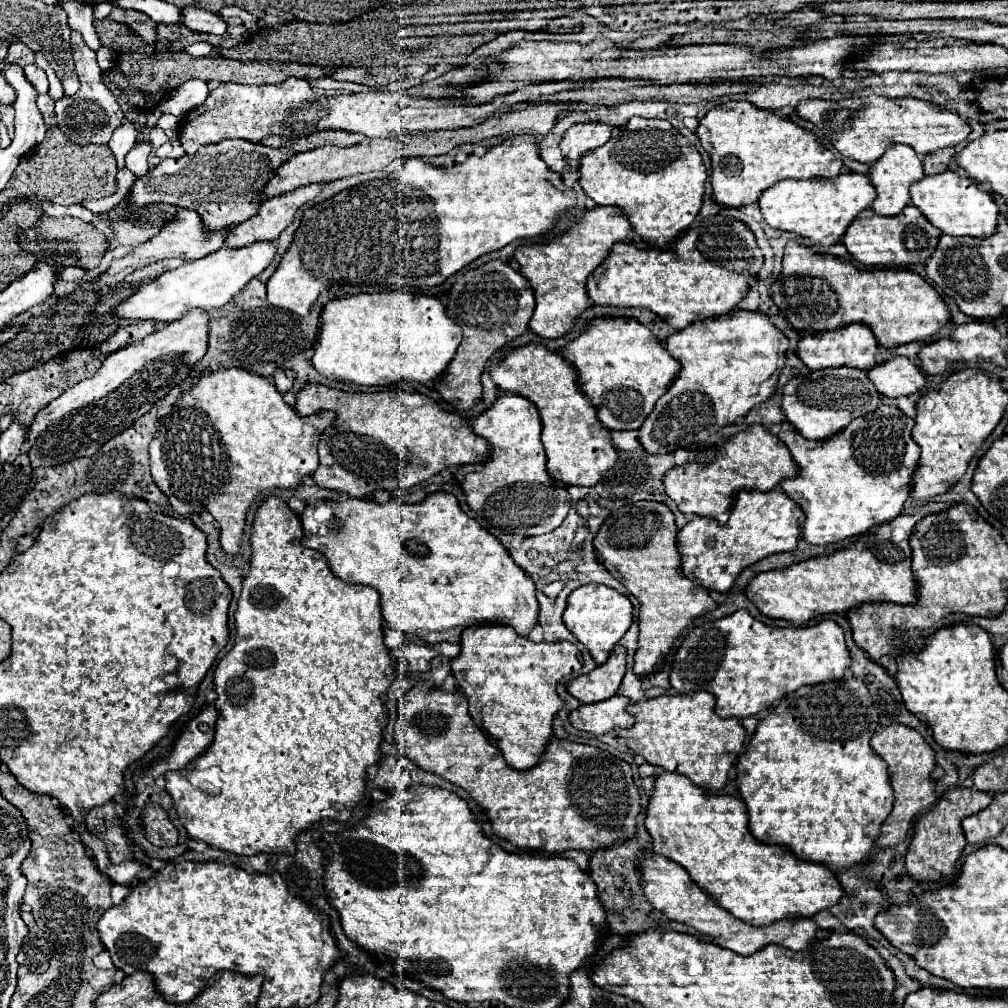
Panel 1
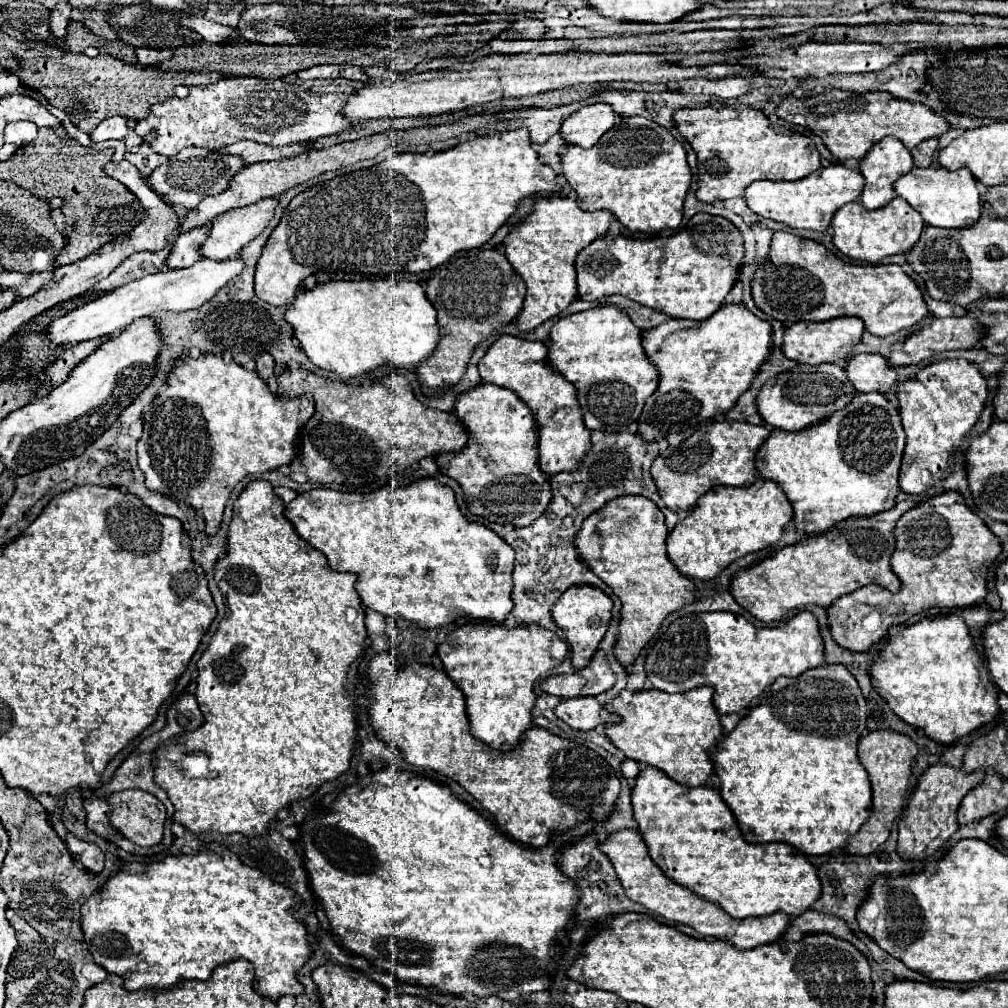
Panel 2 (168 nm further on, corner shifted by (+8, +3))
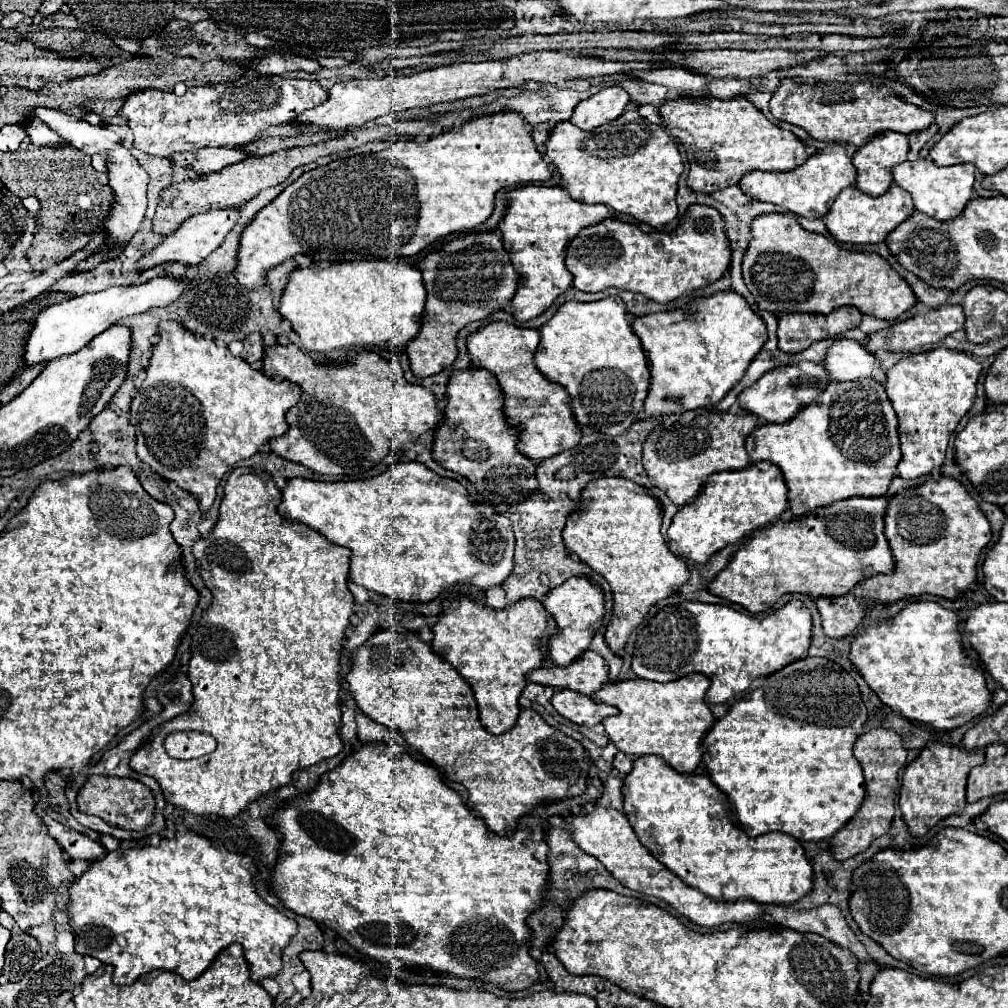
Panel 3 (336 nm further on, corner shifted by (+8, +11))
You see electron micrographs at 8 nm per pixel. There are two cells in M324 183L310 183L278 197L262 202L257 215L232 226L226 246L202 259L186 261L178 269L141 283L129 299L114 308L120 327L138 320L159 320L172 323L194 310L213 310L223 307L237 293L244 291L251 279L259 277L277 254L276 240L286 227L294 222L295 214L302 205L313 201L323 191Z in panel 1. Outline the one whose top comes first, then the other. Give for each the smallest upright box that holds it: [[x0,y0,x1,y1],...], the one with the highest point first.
[[226,183,324,247],[114,240,277,327]]

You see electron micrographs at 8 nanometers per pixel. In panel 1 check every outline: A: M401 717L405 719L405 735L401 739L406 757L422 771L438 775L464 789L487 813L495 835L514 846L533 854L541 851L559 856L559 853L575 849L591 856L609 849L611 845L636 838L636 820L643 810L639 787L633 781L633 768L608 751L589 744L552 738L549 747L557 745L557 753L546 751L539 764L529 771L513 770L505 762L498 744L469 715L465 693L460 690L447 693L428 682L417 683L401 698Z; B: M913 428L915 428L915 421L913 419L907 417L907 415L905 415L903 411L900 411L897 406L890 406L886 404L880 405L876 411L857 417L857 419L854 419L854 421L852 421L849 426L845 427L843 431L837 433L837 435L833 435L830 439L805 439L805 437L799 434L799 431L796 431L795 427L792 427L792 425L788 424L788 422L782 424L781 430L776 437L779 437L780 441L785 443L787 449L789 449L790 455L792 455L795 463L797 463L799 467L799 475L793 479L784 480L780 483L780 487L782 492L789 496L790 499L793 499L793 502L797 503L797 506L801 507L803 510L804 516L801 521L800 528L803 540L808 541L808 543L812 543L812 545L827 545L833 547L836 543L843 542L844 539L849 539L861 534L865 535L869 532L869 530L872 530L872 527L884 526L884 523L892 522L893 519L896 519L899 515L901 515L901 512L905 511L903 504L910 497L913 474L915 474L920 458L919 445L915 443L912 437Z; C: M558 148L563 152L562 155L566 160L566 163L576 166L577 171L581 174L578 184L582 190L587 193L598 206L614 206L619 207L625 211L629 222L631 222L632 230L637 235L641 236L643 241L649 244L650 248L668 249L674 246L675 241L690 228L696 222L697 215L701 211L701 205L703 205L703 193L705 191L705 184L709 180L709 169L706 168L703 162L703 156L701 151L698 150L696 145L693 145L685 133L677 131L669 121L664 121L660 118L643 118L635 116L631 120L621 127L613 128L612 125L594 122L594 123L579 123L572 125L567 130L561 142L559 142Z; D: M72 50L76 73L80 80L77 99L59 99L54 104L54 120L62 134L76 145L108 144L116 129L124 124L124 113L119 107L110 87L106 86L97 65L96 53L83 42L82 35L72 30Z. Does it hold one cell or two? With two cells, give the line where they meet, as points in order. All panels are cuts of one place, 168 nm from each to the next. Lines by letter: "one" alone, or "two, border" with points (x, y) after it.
A: one
B: one
C: two, border (614, 128), (609, 138), (600, 146), (589, 150), (576, 166)
D: one

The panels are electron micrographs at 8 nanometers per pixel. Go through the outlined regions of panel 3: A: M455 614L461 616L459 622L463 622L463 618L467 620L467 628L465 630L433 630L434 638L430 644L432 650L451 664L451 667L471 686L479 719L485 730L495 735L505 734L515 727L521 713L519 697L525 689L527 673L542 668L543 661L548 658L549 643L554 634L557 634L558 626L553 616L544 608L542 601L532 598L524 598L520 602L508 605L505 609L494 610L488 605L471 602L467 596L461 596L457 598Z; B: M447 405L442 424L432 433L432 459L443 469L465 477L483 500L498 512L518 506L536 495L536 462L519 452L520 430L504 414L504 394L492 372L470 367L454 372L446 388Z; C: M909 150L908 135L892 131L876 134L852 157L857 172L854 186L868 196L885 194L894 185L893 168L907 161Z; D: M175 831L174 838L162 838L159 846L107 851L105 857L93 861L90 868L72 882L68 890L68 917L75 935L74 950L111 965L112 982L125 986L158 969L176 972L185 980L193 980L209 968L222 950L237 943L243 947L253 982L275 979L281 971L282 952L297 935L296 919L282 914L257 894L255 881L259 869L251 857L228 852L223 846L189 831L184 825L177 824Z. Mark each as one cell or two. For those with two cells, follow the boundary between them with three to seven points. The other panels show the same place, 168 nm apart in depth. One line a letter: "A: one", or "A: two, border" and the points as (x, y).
A: one
B: one
C: one
D: one

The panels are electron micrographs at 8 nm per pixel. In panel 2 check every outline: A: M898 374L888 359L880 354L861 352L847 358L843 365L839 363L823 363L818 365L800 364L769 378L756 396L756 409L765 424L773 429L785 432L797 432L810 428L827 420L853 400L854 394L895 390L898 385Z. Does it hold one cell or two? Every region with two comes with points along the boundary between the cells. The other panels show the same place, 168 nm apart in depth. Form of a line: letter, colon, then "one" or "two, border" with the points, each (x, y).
A: two, border (843, 365), (845, 377), (857, 393)

